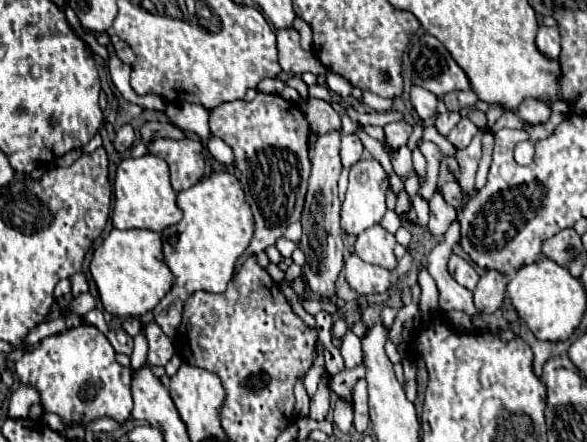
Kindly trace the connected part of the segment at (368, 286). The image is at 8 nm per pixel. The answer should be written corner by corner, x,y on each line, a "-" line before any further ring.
351,254
345,260
343,274
345,274
349,286
361,296
385,292
387,288
391,288
397,282
397,274
395,272
387,272
385,268
367,264
357,254

